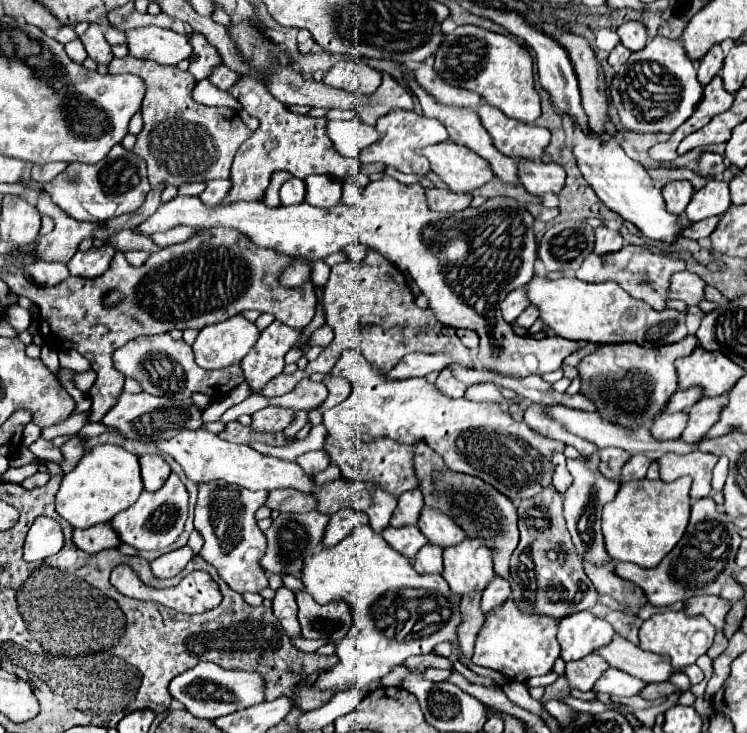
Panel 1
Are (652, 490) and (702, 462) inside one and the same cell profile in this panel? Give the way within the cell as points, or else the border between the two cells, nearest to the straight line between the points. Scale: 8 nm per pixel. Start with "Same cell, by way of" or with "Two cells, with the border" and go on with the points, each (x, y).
Two cells, with the border (660, 478), (666, 482), (671, 482), (684, 476), (691, 476), (690, 496), (693, 501)

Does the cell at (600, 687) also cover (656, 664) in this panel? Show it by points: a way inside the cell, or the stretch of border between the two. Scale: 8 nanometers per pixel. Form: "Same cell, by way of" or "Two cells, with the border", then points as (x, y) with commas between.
Two cells, with the border (610, 666), (612, 668), (619, 669), (619, 671), (624, 671), (625, 673), (632, 675), (633, 677), (642, 679), (646, 684)

